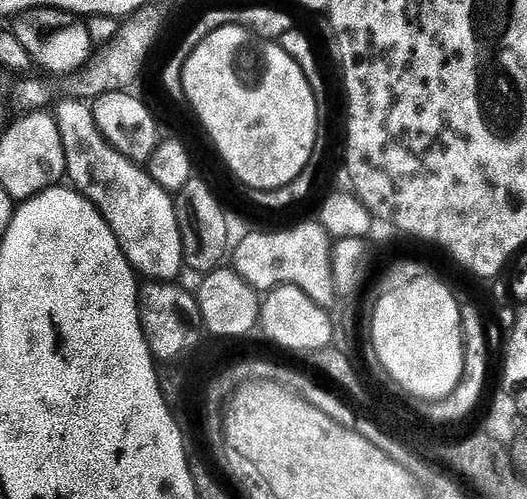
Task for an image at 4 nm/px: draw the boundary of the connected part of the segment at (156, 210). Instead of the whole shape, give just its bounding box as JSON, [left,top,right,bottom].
[55,98,186,283]

